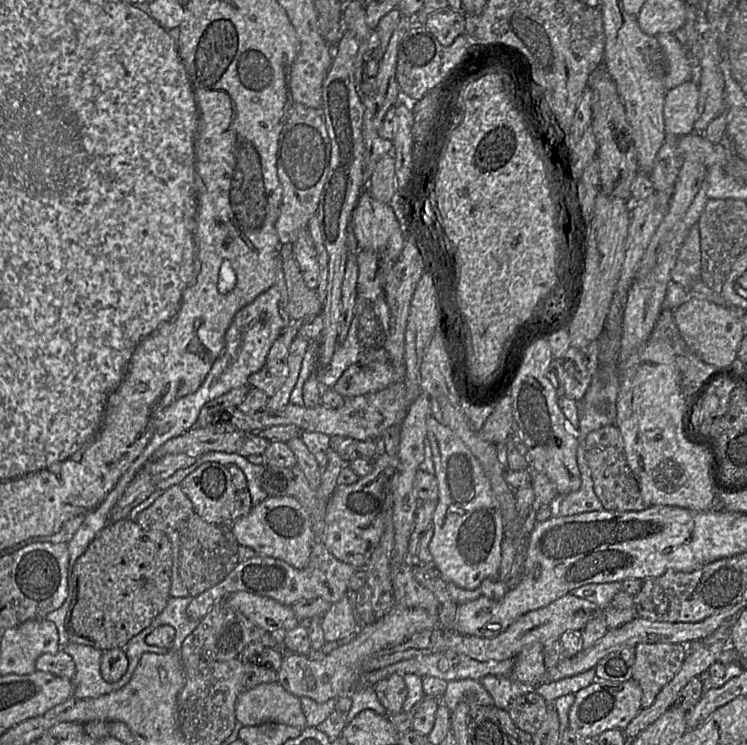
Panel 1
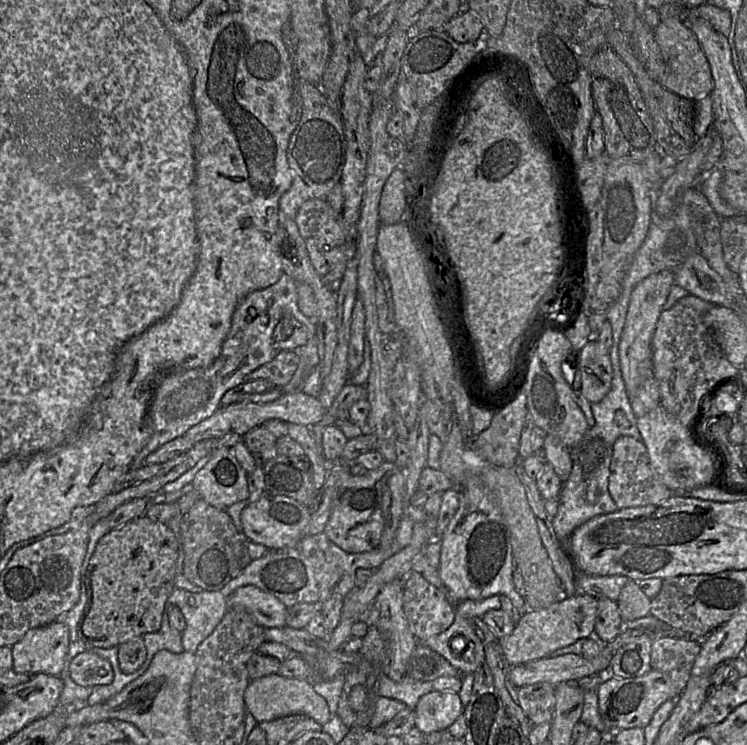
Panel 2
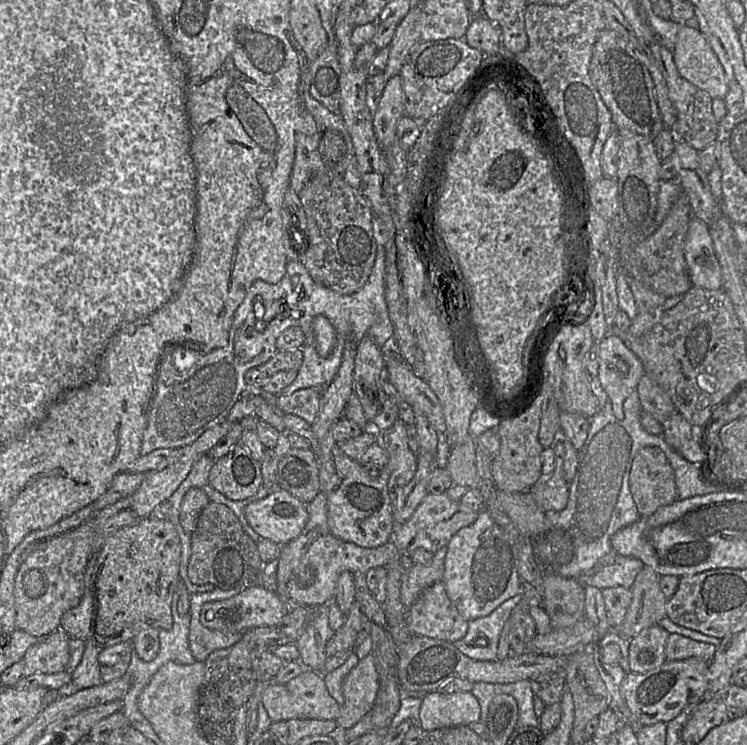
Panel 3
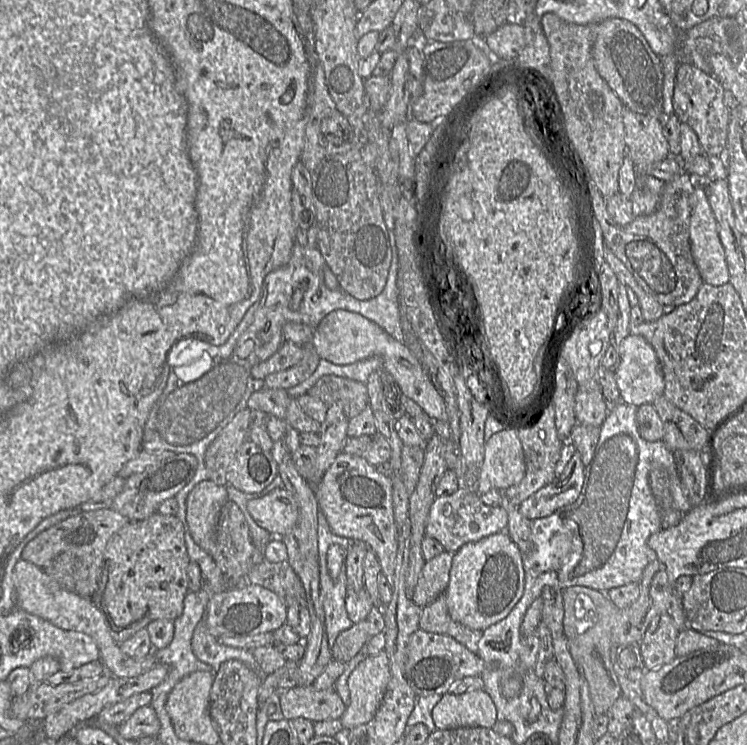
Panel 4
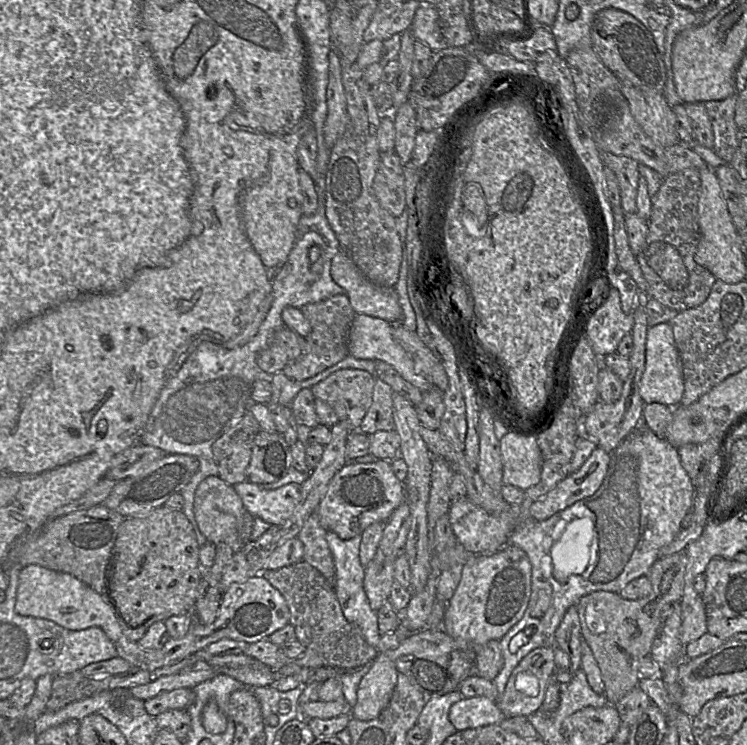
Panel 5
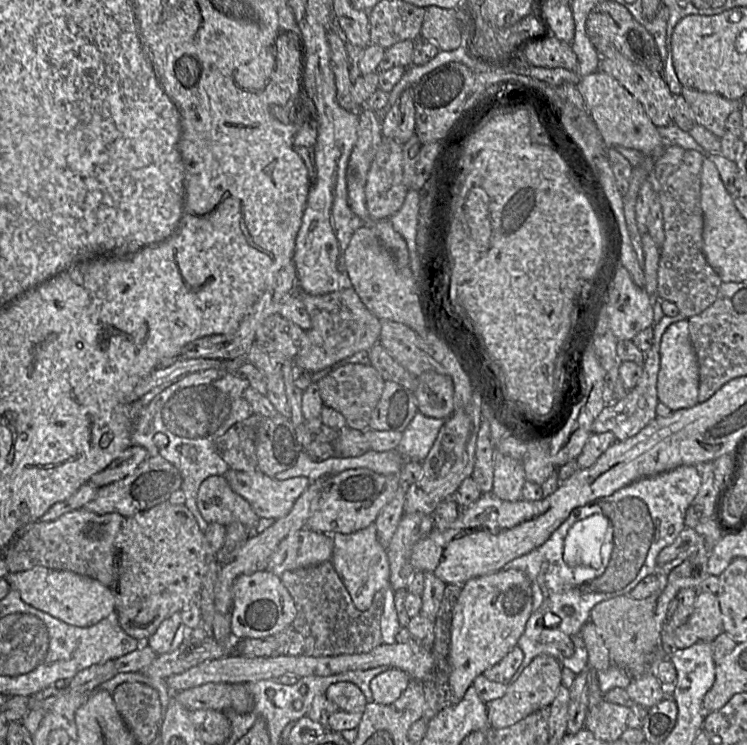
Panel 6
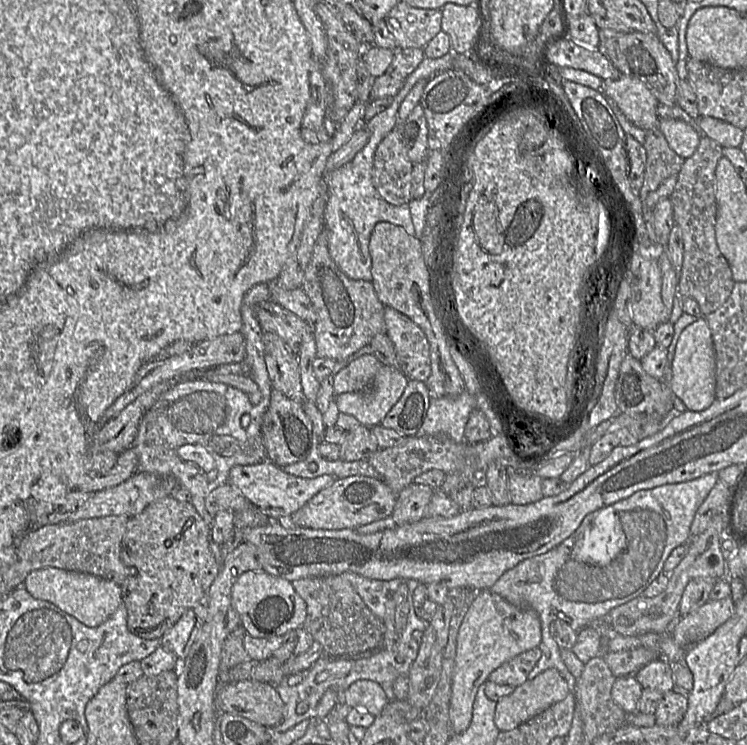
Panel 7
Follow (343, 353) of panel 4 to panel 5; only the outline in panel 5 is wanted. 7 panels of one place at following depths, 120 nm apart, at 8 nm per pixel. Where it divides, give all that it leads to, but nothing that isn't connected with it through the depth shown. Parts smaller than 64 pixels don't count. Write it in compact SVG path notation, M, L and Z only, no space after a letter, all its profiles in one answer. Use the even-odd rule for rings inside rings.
M356 314L348 333L347 347L349 355L354 358L383 361L391 365L406 381L422 392L427 392L434 386L423 375L416 372L412 358L393 337L393 325L385 320Z

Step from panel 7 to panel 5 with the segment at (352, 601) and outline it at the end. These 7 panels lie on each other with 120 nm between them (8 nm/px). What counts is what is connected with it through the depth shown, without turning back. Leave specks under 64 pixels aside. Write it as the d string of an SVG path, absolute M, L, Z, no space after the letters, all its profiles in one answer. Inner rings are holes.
M300 561L277 570L264 569L259 574L276 588L286 600L290 611L290 624L294 627L307 624L312 630L312 640L306 650L289 663L300 667L330 666L354 670L372 662L381 652L369 645L362 631L344 616L334 590L334 581L326 579L316 568Z

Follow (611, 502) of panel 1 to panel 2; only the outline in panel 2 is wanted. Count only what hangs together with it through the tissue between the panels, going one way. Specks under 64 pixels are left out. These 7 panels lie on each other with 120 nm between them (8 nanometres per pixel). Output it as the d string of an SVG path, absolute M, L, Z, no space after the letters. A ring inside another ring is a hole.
M630 436L619 437L612 447L607 488L618 509L655 505L673 496L652 470L644 443Z

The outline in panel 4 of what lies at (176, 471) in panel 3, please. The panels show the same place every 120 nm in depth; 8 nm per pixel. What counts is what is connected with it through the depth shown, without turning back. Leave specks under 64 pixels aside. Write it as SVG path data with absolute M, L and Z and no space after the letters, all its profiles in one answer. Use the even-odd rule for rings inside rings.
M177 453L159 461L144 471L134 473L125 479L122 491L114 498L111 507L130 521L141 521L157 512L159 505L173 498L189 483L197 469L197 459L189 453Z

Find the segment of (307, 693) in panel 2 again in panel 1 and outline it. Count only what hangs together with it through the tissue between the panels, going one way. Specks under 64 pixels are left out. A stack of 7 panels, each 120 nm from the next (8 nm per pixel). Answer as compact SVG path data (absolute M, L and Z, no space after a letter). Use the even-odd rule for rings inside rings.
M277 683L243 690L235 704L235 719L243 727L268 722L300 729L307 727L300 699Z

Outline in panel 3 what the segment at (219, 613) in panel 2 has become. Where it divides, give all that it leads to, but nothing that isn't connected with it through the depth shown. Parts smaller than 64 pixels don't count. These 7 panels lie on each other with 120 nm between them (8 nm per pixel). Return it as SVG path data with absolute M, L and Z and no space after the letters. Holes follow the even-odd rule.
M248 587L190 594L189 649L196 661L204 662L215 650L231 647L241 639L242 632L222 632L205 627L200 621L204 603L231 598Z

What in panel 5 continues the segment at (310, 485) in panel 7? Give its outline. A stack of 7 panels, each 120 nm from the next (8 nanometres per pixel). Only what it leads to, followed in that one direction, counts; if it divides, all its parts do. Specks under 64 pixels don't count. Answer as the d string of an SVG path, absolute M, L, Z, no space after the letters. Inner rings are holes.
M243 481L233 485L247 512L272 526L283 524L301 499L301 484L290 483L275 490Z

